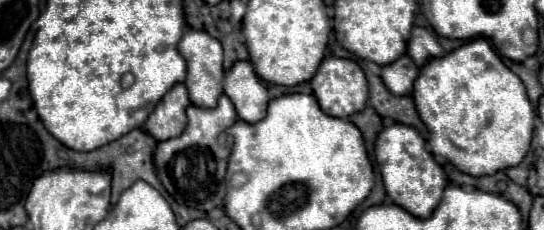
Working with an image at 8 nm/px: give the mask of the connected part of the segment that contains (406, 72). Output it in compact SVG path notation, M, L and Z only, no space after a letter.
M400 56L396 62L382 66L382 80L394 96L408 96L412 92L414 80L418 78L418 66L410 56Z

